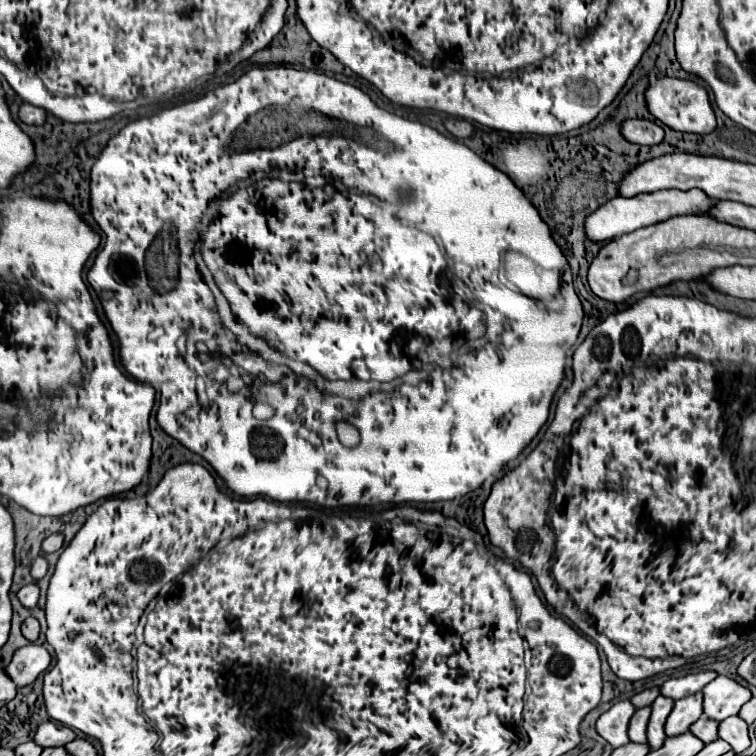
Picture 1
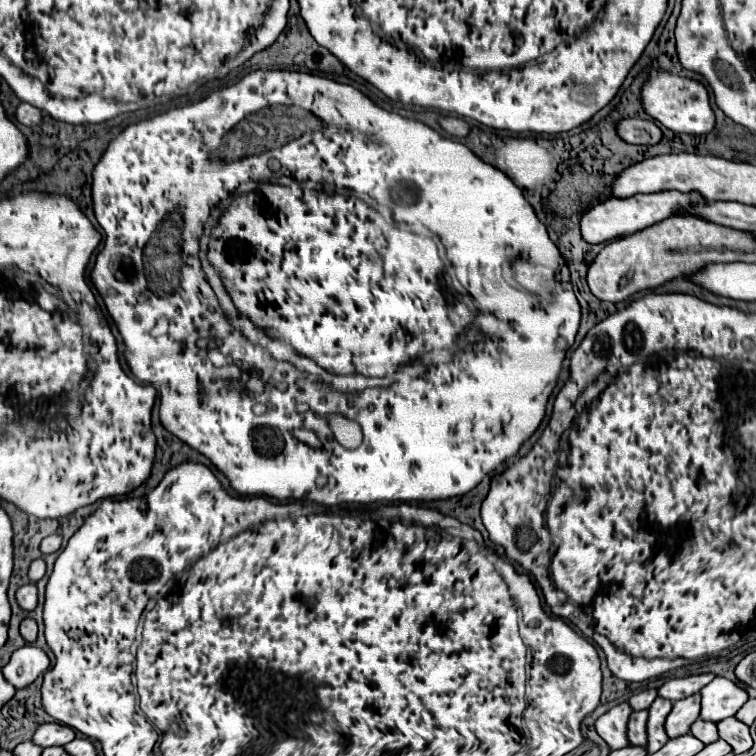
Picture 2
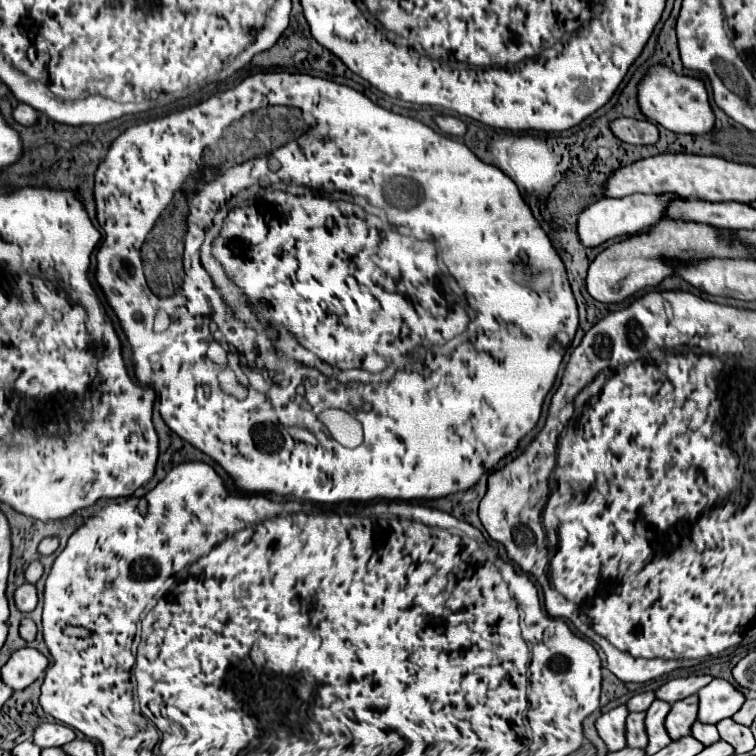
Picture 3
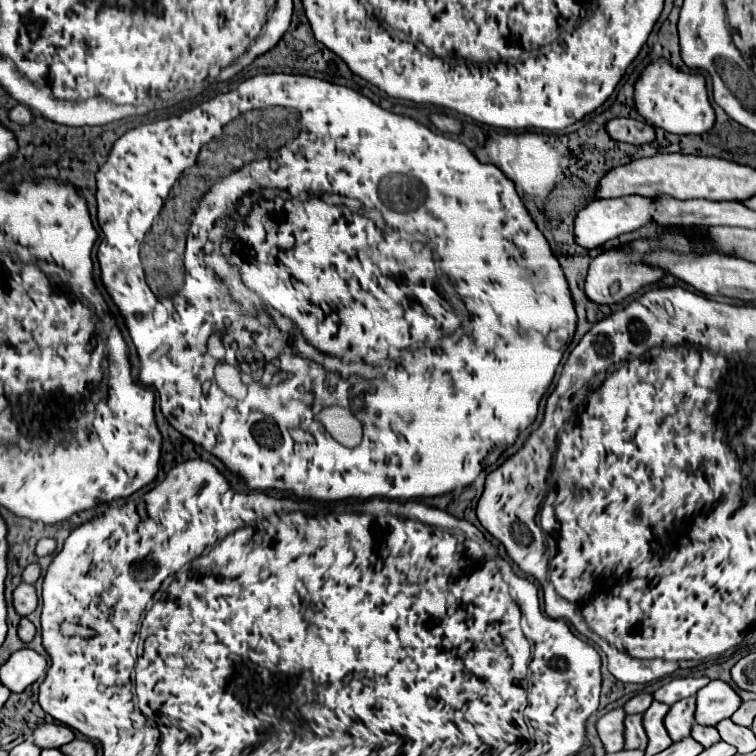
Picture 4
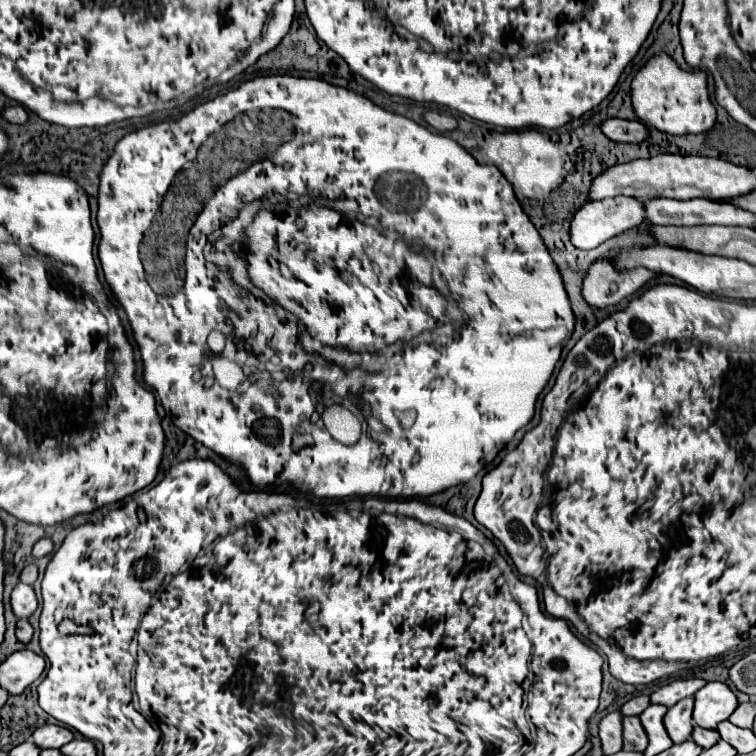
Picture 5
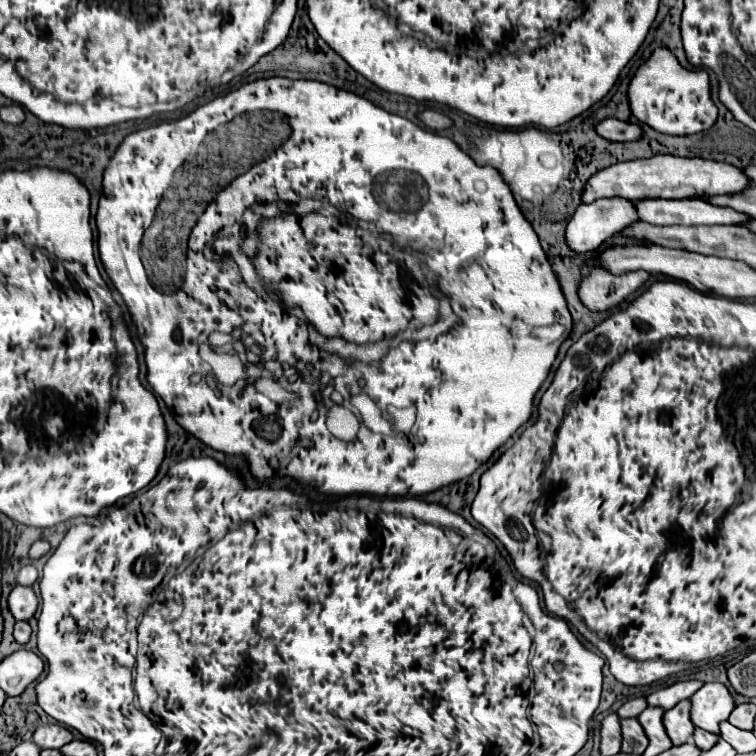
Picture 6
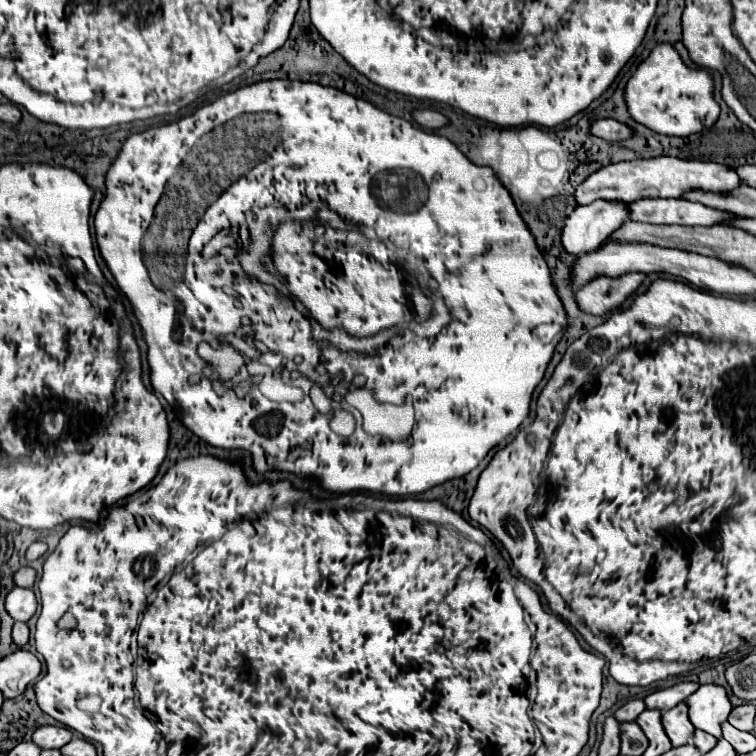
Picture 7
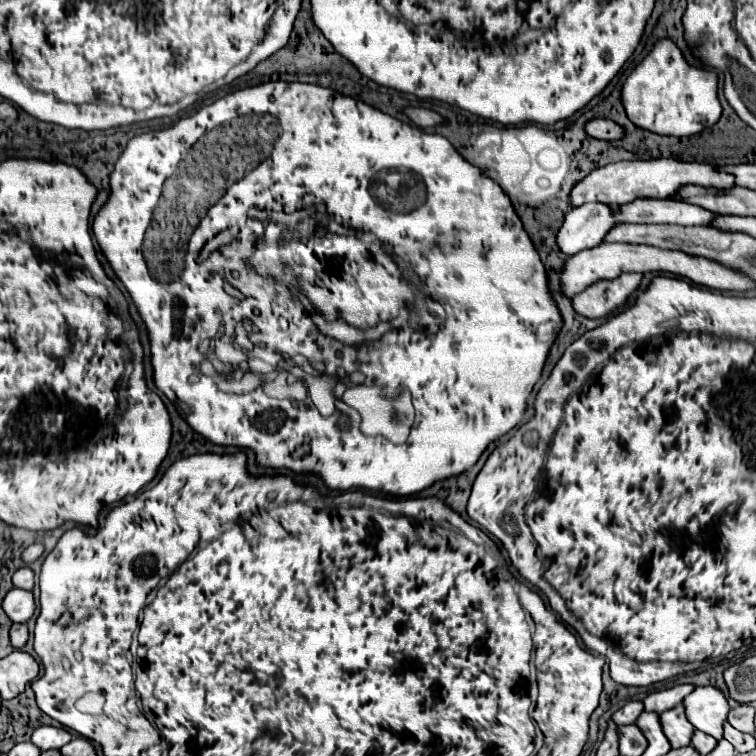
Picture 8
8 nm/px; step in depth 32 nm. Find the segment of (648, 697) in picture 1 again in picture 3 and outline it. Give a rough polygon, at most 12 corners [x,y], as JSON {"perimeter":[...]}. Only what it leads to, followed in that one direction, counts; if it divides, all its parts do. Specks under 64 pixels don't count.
{"perimeter":[[640,692],[628,700],[630,712],[644,712],[654,702],[654,692]]}

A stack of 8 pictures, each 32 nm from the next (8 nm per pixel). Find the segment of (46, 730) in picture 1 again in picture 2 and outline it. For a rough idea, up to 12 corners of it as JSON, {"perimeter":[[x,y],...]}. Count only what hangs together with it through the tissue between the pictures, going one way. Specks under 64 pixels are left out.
{"perimeter":[[58,722],[40,724],[34,744],[64,746],[76,736]]}

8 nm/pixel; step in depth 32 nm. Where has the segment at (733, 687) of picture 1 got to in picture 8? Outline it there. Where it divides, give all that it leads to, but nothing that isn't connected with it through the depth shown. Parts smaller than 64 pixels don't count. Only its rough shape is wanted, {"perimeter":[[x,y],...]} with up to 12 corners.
{"perimeter":[[698,686],[684,698],[696,730],[716,740],[730,712],[724,692]]}

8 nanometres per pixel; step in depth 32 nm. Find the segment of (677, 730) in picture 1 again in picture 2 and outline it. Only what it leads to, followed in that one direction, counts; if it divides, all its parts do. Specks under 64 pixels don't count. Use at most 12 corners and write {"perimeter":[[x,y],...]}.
{"perimeter":[[700,694],[674,702],[666,718],[666,734],[690,732],[700,716]]}

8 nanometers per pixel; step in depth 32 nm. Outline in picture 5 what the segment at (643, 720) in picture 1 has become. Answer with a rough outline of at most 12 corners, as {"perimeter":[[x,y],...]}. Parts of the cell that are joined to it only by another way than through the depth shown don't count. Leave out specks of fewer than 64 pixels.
{"perimeter":[[626,716],[624,750],[644,752],[648,738],[638,716]]}

